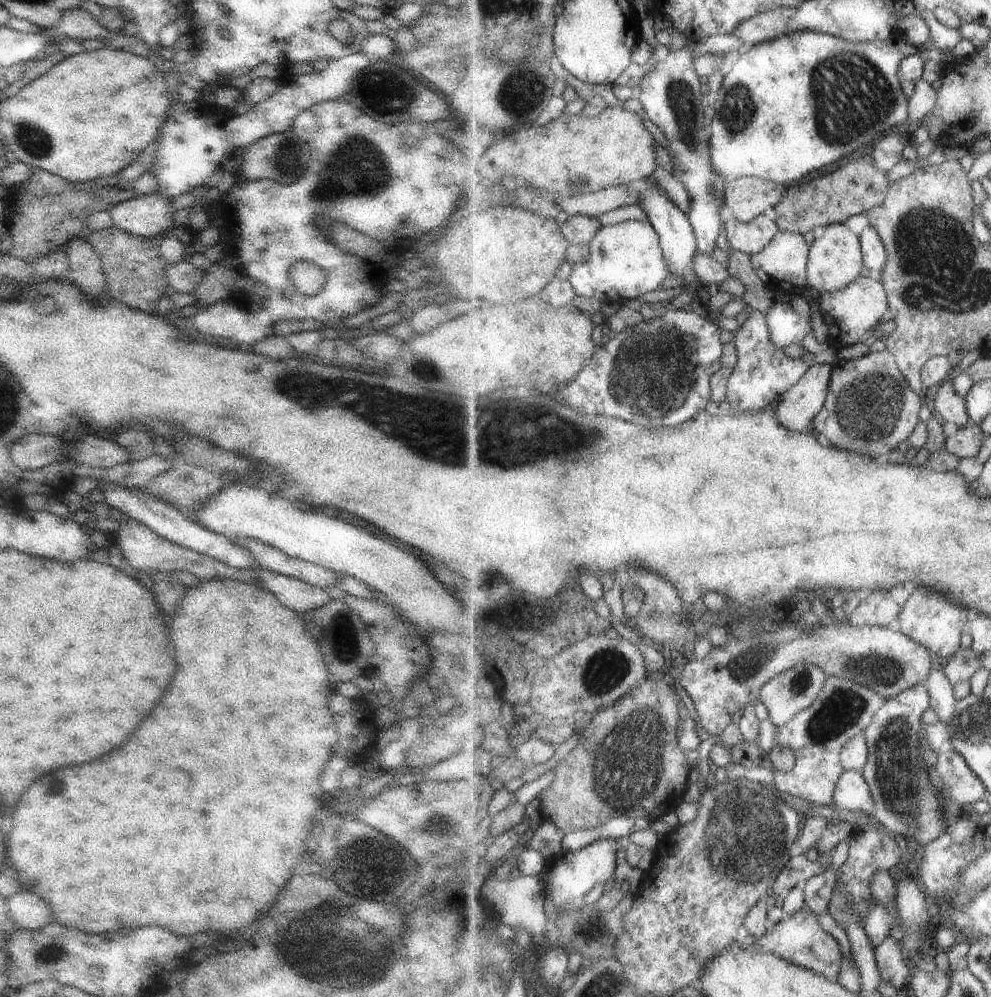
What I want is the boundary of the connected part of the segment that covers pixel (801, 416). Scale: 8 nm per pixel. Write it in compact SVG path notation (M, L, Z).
M835 356L829 364L811 365L792 389L777 400L776 417L790 431L803 432L825 406L834 366L840 362Z

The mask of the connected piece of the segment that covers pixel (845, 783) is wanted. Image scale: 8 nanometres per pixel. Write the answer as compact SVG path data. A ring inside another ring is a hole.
M862 770L844 772L837 781L834 805L851 811L859 810L867 817L871 814L874 798Z

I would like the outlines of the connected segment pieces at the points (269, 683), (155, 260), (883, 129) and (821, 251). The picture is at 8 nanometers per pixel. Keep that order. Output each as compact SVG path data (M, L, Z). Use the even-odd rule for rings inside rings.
M233 578L201 581L197 587L186 588L175 610L173 622L169 624L169 636L175 644L177 674L161 702L139 726L141 748L137 736L131 736L125 746L105 754L95 762L61 768L59 772L41 776L21 796L13 814L13 828L6 838L6 855L13 870L16 870L21 890L44 899L53 923L96 935L155 924L165 926L173 934L182 937L195 936L197 932L217 932L232 938L253 924L259 912L266 912L281 896L287 881L302 867L301 864L295 864L305 852L307 836L313 832L309 836L307 848L317 839L315 818L317 810L323 806L319 776L338 737L334 720L327 710L327 698L333 691L328 672L320 648L312 635L305 631L304 624L295 611L283 606L269 591Z
M111 226L92 232L88 241L99 255L108 295L117 302L151 312L167 286L166 263L158 251L159 238L141 238Z
M807 29L773 39L772 41L756 44L750 51L740 55L738 61L733 64L731 70L724 76L717 92L718 97L711 111L711 118L708 124L710 161L713 168L720 173L720 176L724 178L727 184L733 179L750 176L775 181L785 186L793 185L799 182L801 178L805 178L807 174L817 172L817 170L821 170L821 168L825 168L829 164L835 164L837 160L841 160L843 156L847 156L849 152L853 152L855 148L859 148L859 146L863 146L867 142L875 143L877 139L887 133L910 129L908 120L910 117L908 113L909 98L907 99L907 96L903 94L899 68L905 58L914 55L918 51L917 47L909 44L903 38L896 41L883 39L862 43Z
M837 223L826 227L821 237L816 238L811 246L808 258L808 287L815 288L821 294L847 288L865 268L864 254L860 235L854 234L845 224Z

